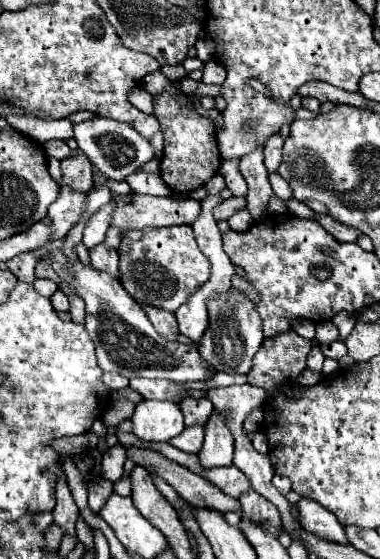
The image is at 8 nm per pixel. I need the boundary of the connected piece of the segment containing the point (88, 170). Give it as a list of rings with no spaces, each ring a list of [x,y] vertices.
[[[72,151],[72,157],[64,159],[60,169],[62,169],[62,181],[70,189],[78,193],[88,193],[94,187],[92,185],[92,163],[88,161],[88,157],[84,157],[84,153]]]

